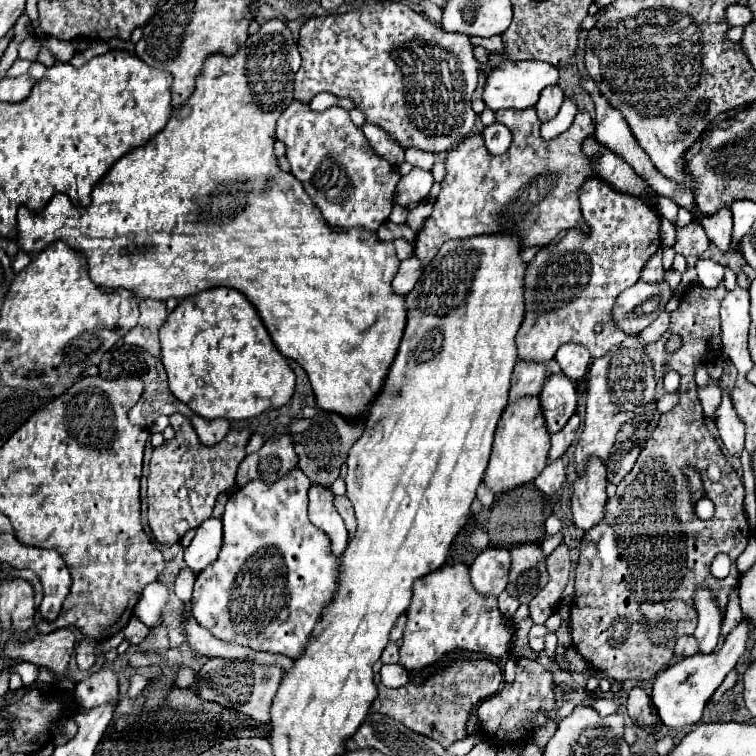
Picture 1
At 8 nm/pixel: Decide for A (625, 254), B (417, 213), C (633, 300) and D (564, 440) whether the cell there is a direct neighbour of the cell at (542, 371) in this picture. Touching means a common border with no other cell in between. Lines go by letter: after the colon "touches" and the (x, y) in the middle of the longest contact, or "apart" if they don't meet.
A: touches (534, 361)
B: apart
C: apart
D: apart

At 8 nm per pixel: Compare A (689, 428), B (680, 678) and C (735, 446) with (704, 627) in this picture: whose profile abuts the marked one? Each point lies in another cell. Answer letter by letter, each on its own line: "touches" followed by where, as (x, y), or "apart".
A: touches (696, 607)
B: touches (713, 652)
C: apart

